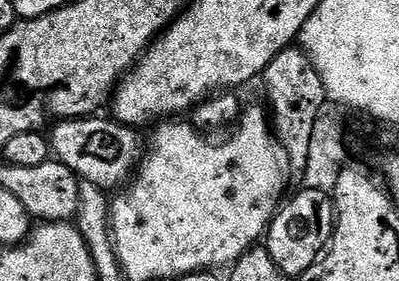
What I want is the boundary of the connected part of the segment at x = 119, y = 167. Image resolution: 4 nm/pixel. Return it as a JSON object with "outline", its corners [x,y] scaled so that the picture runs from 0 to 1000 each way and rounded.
{"outline":[[[231,413],[216,427],[148,427],[135,438],[138,466],[123,477],[135,559],[178,601],[190,633],[231,648],[266,683],[306,665],[331,630],[353,562],[348,491],[338,480],[346,473],[296,427],[276,431],[266,434],[258,413]]]}

